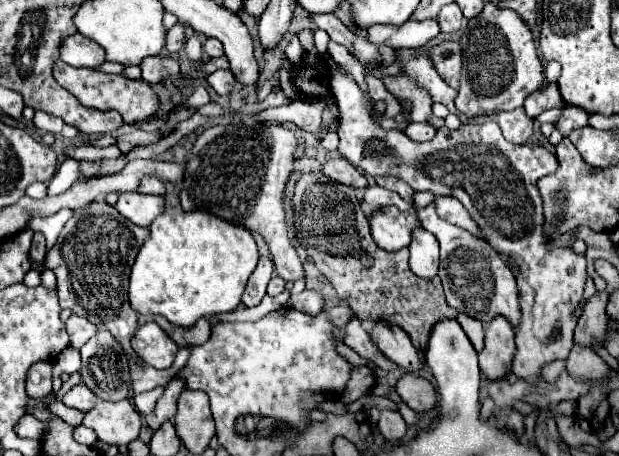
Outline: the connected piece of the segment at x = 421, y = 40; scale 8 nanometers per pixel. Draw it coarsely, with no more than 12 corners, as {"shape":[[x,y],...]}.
{"shape":[[436,19],[372,25],[368,41],[424,47],[440,35]]}

